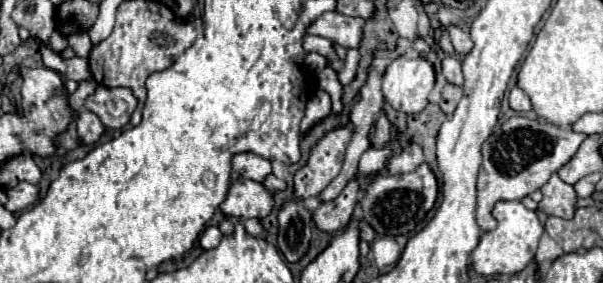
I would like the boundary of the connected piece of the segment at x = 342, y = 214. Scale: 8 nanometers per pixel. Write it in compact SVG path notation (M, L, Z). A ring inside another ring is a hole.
M353 179L347 183L347 187L341 191L337 199L319 205L319 209L313 213L315 225L325 233L339 231L351 221L357 201L359 201L359 189L357 189L357 179Z

